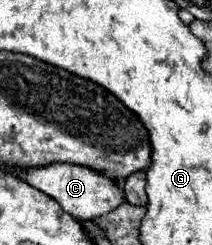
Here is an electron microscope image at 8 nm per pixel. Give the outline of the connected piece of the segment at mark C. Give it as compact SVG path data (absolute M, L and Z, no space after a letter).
M56 163L50 167L30 168L26 175L22 175L22 179L28 181L32 187L40 189L42 193L50 195L52 199L56 199L66 213L84 221L102 217L124 201L124 191L118 187L116 181L112 181L104 173L98 173L96 169L76 163Z

